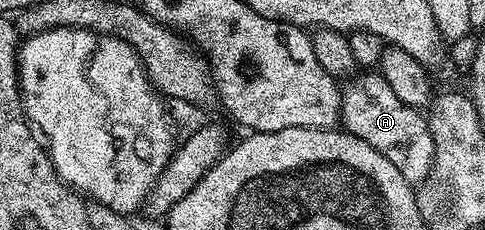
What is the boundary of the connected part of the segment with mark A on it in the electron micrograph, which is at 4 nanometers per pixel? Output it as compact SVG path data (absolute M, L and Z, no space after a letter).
M381 73L358 74L347 78L347 83L343 82L340 87L341 126L360 137L360 141L368 141L376 153L384 153L384 157L388 157L388 161L392 161L392 165L396 165L412 185L421 183L434 164L434 146L427 116L415 107L404 105L404 101L392 93L392 85L384 81Z

